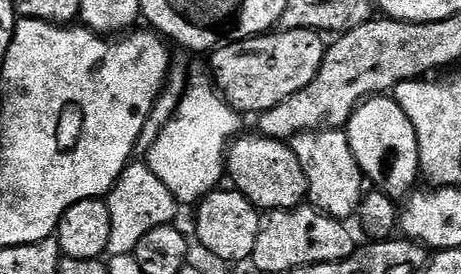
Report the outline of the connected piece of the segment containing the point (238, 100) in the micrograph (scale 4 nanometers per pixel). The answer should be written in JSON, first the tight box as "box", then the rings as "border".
{"box":[209,28,325,114],"border":[[[288,28],[286,30],[272,30],[262,36],[253,36],[250,40],[238,40],[235,44],[224,44],[216,48],[209,56],[209,75],[220,96],[240,114],[258,114],[285,102],[297,90],[305,90],[309,82],[321,70],[325,40],[320,33],[310,28]]]}

